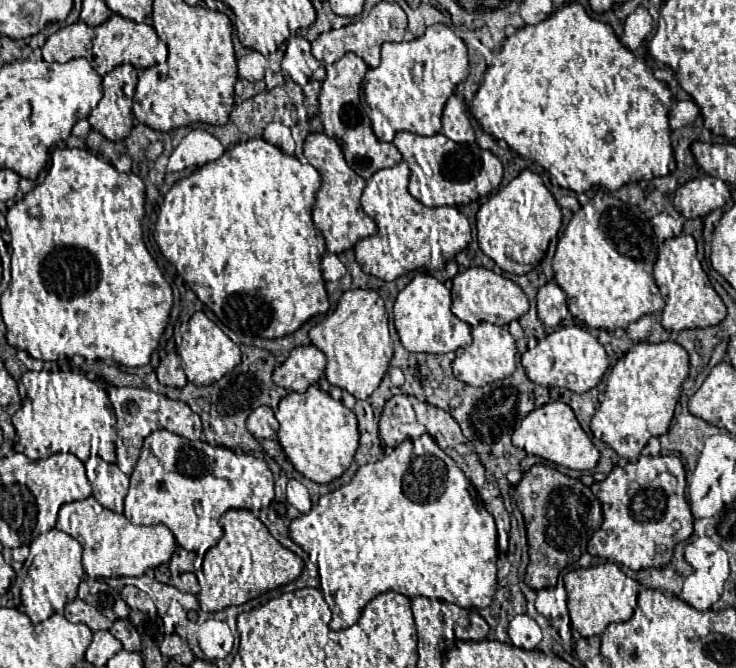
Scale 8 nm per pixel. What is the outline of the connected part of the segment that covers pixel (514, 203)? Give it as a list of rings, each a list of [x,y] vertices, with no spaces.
[[[522,170],[508,186],[494,192],[476,212],[478,244],[504,272],[526,274],[544,258],[550,242],[562,228],[562,214],[554,196],[542,178],[530,170]]]

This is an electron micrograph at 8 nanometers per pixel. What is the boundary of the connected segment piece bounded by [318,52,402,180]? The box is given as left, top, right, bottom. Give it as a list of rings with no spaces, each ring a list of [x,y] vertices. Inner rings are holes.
[[[352,52],[344,54],[342,60],[326,66],[326,80],[322,82],[322,90],[318,96],[320,120],[324,124],[324,134],[334,138],[340,144],[348,166],[364,180],[368,180],[376,170],[394,166],[402,160],[402,154],[398,152],[398,148],[394,144],[378,142],[378,138],[374,136],[374,132],[370,128],[370,120],[368,120],[366,112],[362,110],[360,84],[362,84],[366,70],[368,70],[368,64],[362,58],[358,58]]]

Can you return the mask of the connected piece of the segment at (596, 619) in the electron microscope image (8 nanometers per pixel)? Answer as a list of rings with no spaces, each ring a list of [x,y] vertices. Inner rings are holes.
[[[604,562],[590,568],[578,568],[564,576],[566,592],[568,592],[568,610],[572,628],[578,630],[584,638],[602,634],[608,624],[624,622],[632,616],[636,608],[636,596],[640,584],[626,576],[614,562]]]

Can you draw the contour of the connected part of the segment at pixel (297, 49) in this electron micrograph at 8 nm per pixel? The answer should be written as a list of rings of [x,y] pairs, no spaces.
[[[292,36],[288,40],[288,48],[286,48],[286,54],[282,60],[284,78],[290,78],[296,84],[304,86],[318,66],[320,66],[320,62],[312,56],[310,42],[302,36]]]

